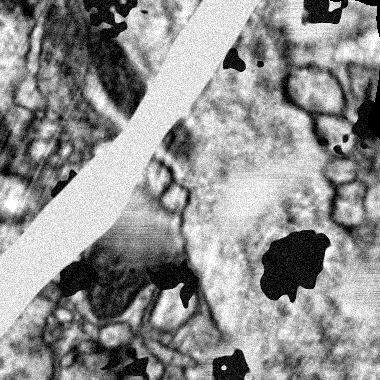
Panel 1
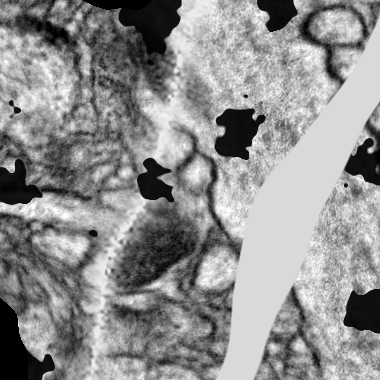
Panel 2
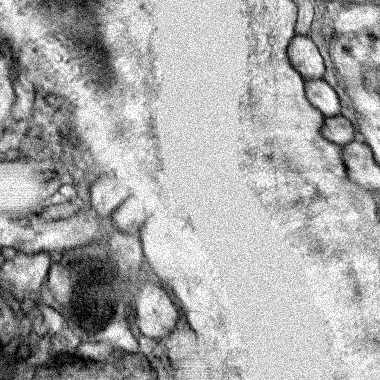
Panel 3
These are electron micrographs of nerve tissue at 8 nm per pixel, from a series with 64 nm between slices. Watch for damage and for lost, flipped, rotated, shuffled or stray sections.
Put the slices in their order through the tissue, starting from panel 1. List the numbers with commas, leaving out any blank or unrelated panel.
1, 2, 3

